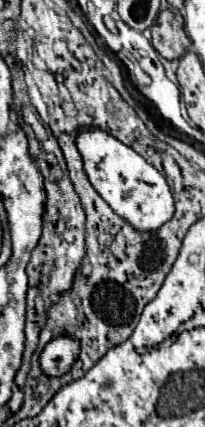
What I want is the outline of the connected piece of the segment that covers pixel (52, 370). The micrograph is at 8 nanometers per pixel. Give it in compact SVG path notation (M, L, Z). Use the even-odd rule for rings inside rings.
M57 337L41 353L41 367L47 375L63 375L75 363L79 345L73 337Z

